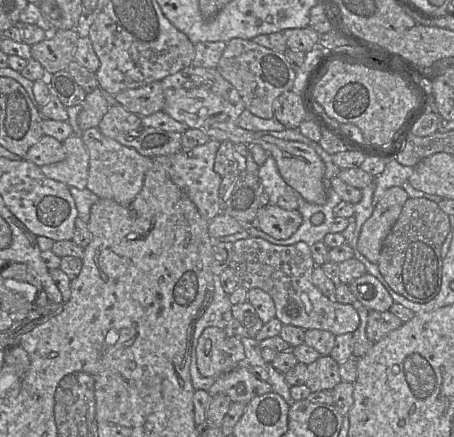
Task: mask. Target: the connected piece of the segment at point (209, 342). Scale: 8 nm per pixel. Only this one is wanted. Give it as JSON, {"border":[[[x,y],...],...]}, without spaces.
{"border":[[[207,327],[196,346],[196,363],[203,377],[218,377],[245,362],[245,350],[240,339],[229,336],[219,327]]]}

